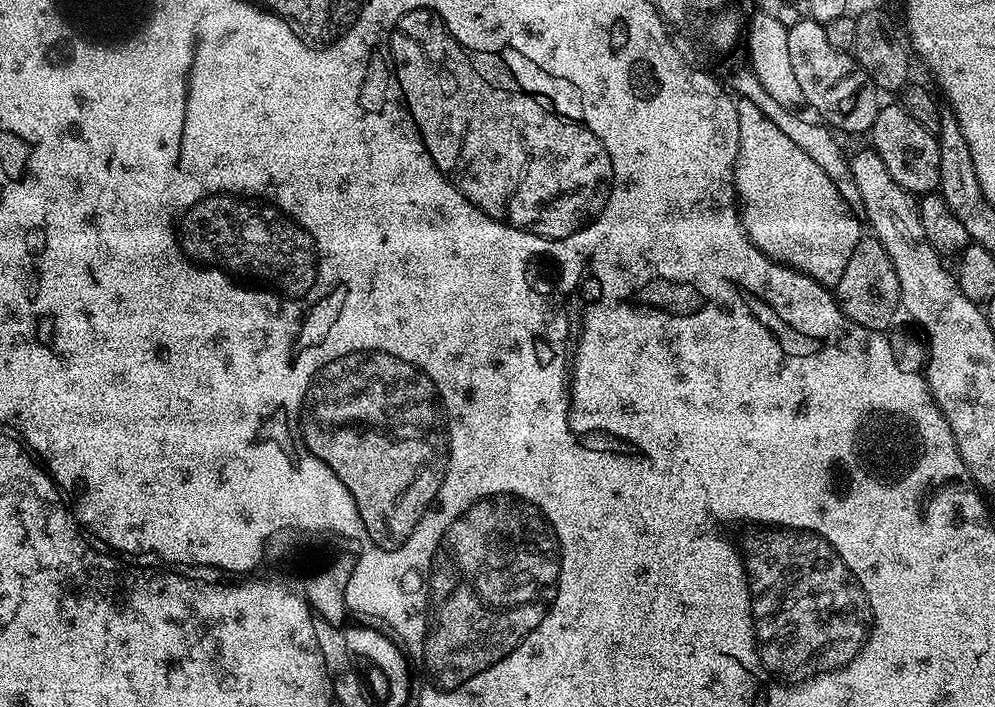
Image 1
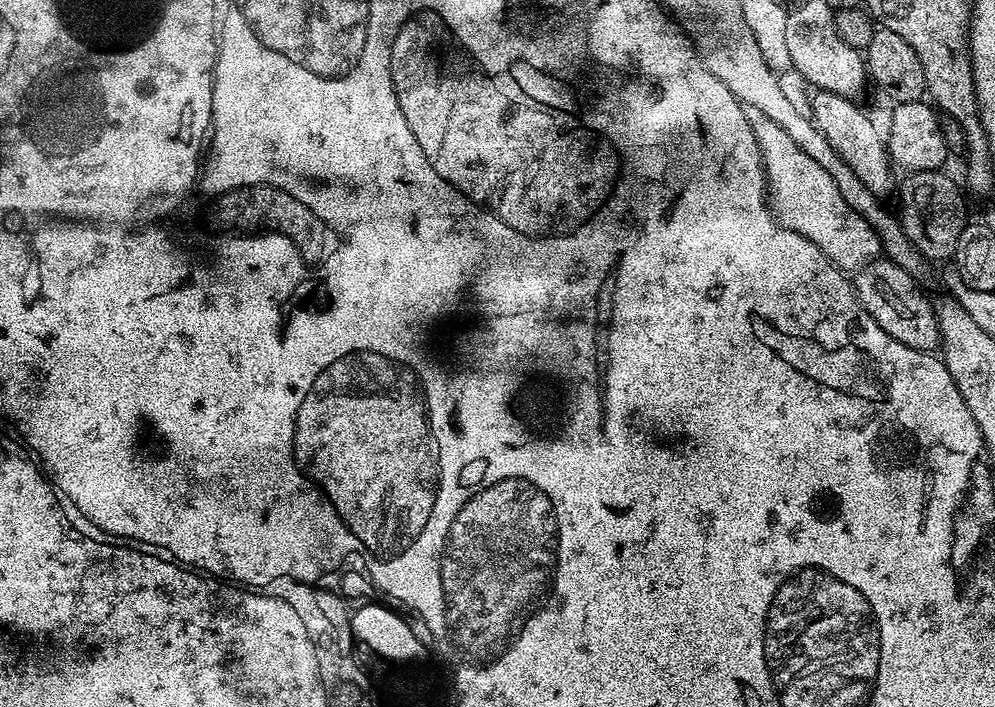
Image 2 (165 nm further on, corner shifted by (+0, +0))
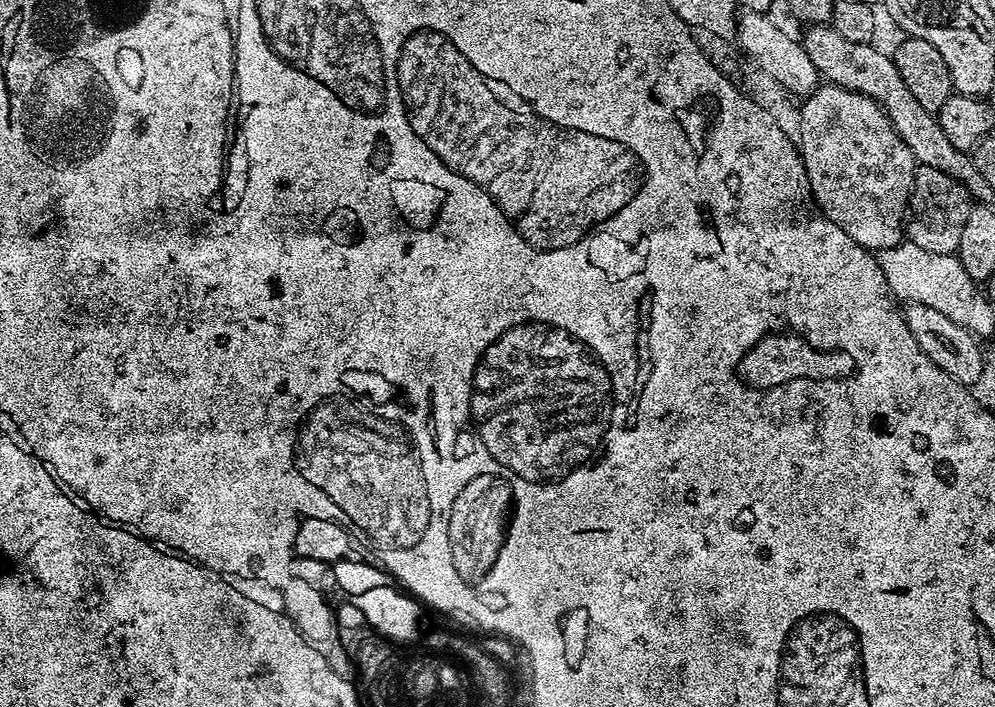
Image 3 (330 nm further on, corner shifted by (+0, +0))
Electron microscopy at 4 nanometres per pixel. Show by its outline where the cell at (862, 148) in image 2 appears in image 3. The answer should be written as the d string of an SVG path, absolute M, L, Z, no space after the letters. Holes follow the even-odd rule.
M744 10L739 13L734 33L737 39L740 38L739 51L747 59L749 56L752 59L749 61L755 67L762 69L780 83L791 97L807 98L816 91L822 77L818 74L818 70L814 70L814 62L810 62L810 54L806 54L803 43L797 37L795 40L786 29L779 28L770 17L771 15L763 12Z

